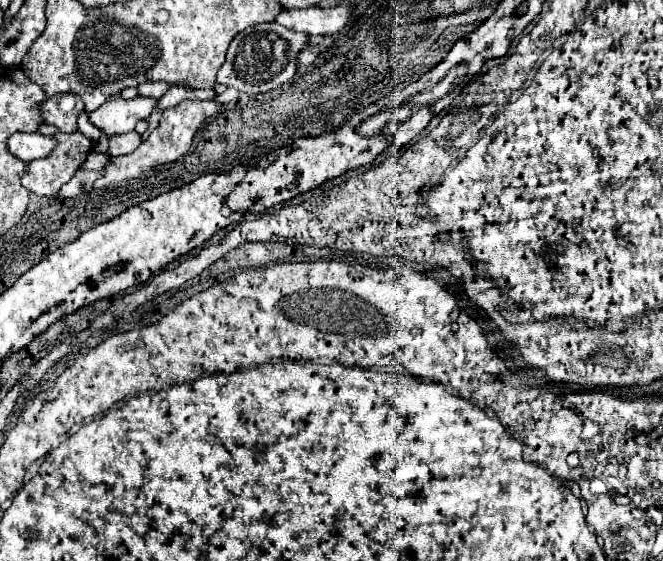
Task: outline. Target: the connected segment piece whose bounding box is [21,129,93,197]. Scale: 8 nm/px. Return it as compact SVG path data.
M79 129L53 137L57 139L57 147L45 159L29 161L21 177L23 187L41 197L55 197L61 185L65 185L85 163L87 151L93 149L93 141Z

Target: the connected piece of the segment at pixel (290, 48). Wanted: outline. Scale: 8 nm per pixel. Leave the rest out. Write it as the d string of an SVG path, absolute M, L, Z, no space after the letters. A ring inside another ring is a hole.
M261 23L237 33L227 49L225 63L217 71L217 83L233 87L241 93L255 95L277 89L295 75L297 53L307 45L309 37L277 23Z

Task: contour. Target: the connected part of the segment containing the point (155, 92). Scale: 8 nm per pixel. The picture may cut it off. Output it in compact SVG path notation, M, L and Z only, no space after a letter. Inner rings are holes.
M147 81L147 83L141 83L137 85L137 91L141 95L147 95L147 97L153 97L153 99L159 99L171 85L167 83L153 83L153 81Z

